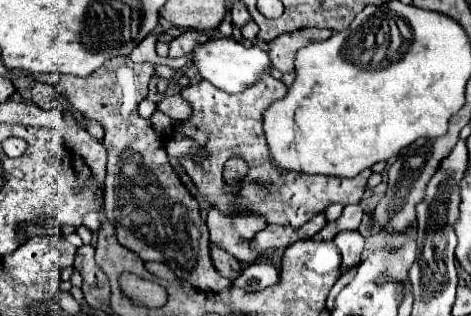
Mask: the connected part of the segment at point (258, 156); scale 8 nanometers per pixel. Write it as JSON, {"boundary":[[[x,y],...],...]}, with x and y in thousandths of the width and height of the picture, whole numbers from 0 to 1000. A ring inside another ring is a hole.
{"boundary":[[[561,241],[552,266],[539,266],[514,297],[467,291],[442,253],[429,253],[412,272],[395,272],[382,285],[382,304],[403,323],[408,367],[395,380],[369,380],[365,405],[386,437],[412,443],[425,468],[437,475],[437,487],[433,494],[395,487],[378,500],[378,519],[408,563],[420,608],[459,665],[484,677],[493,671],[505,677],[527,665],[544,677],[552,671],[565,709],[633,722],[650,709],[662,684],[688,671],[709,639],[739,652],[739,646],[764,646],[764,633],[773,627],[777,576],[790,538],[773,538],[752,563],[713,563],[713,557],[658,557],[658,551],[650,557],[637,544],[599,544],[577,519],[565,430],[556,411],[556,361],[582,316],[603,310],[607,291],[611,291],[607,266],[577,241]],[[497,494],[522,506],[527,519],[527,551],[510,570],[510,589],[484,589],[471,557],[476,519]]]}

